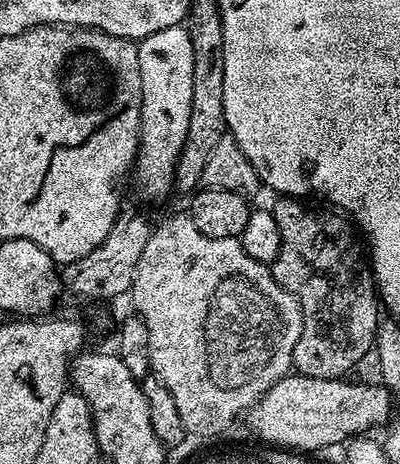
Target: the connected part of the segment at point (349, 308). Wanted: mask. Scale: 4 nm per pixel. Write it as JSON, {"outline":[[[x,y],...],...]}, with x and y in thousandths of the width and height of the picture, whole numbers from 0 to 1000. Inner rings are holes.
{"outline":[[[700,425],[688,433],[693,438],[678,440],[675,453],[685,476],[695,476],[700,534],[695,554],[675,569],[680,595],[685,606],[695,606],[695,614],[705,614],[705,623],[715,623],[715,631],[740,642],[760,685],[745,744],[735,744],[730,789],[738,806],[858,817],[873,806],[868,800],[885,797],[918,765],[923,772],[925,759],[938,750],[955,694],[955,655],[945,642],[923,560],[913,543],[910,550],[900,543],[900,524],[890,517],[893,500],[858,461],[830,450],[778,455],[768,435],[738,425]]]}

